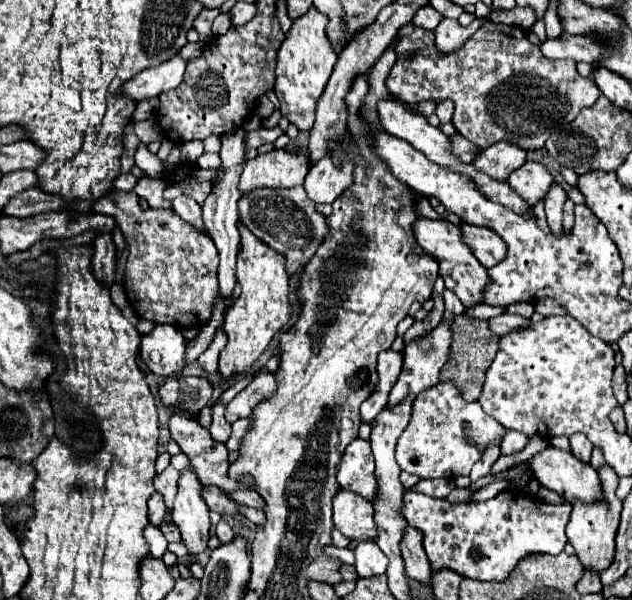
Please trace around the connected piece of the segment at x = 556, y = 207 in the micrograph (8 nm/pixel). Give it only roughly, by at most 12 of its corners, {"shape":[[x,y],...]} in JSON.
{"shape":[[554,185],[544,201],[552,232],[563,230],[566,191]]}

